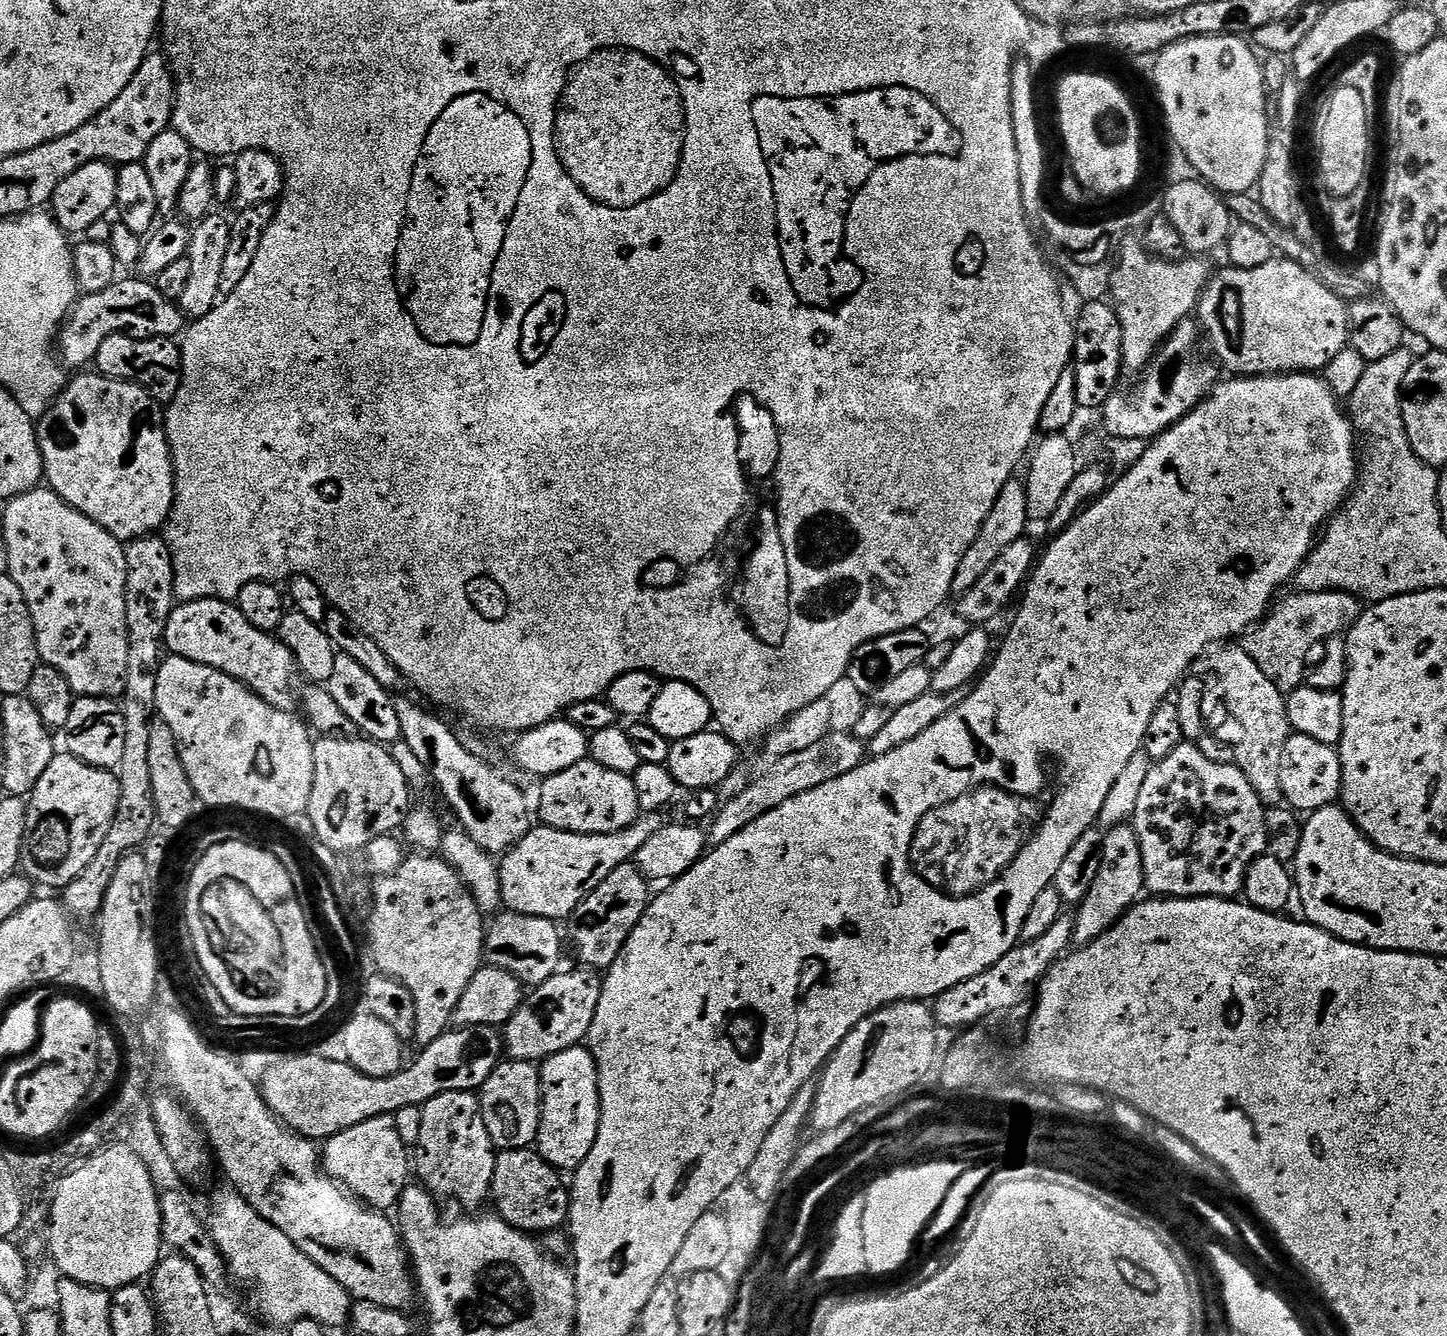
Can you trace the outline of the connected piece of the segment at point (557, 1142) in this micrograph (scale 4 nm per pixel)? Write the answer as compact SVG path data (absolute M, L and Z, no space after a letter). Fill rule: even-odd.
M587 1047L567 1048L549 1056L539 1065L540 1070L540 1133L536 1144L540 1156L557 1170L575 1170L590 1154L600 1129L600 1079L596 1060Z

